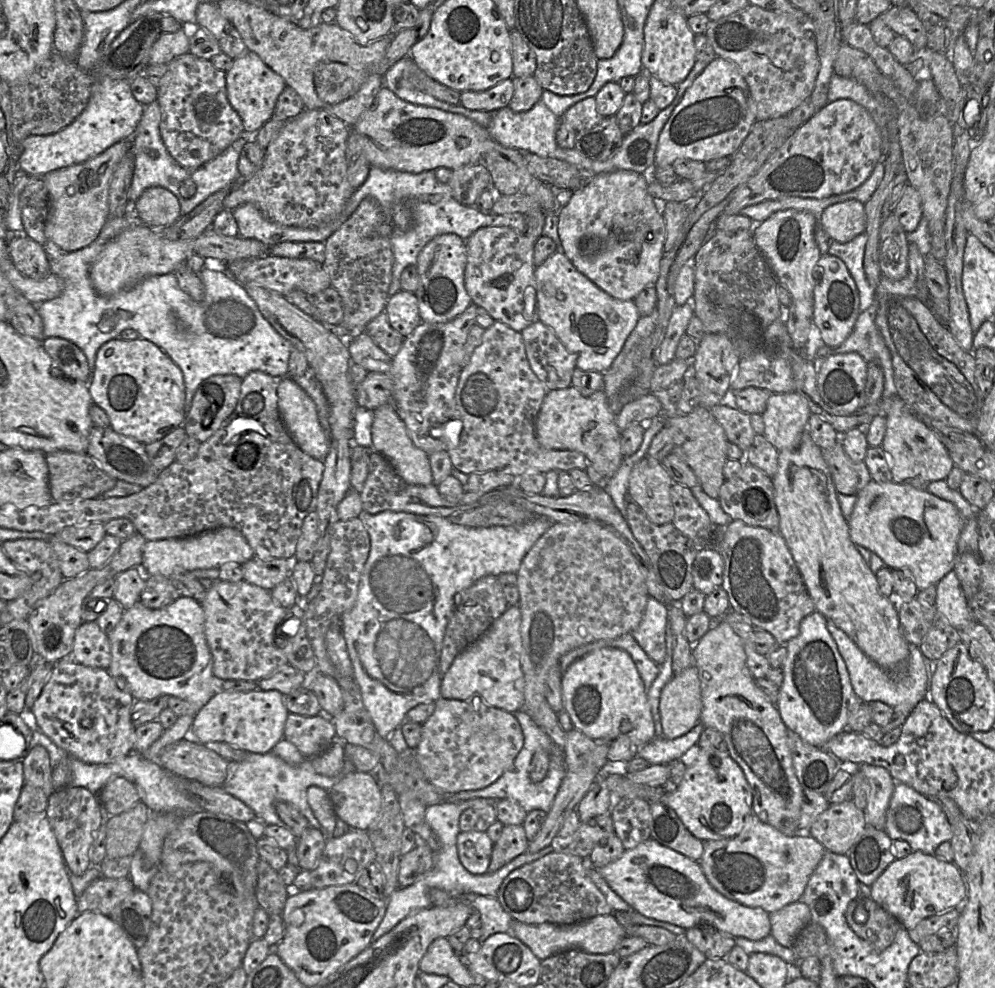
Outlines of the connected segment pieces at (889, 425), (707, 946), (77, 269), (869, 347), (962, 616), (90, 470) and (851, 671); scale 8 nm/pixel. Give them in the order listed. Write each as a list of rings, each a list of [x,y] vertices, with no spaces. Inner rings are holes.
[[[912,413],[886,416],[886,432],[881,447],[890,460],[892,481],[901,483],[919,477],[927,482],[945,480],[954,467],[953,460],[935,433]]]
[[[704,925],[687,929],[686,937],[708,959],[725,959],[735,946],[734,937]]]
[[[128,212],[123,217],[108,217],[98,237],[90,245],[73,252],[63,251],[60,248],[45,249],[51,274],[59,276],[64,282],[64,289],[58,297],[35,304],[44,324],[45,338],[59,337],[77,345],[85,354],[93,372],[97,352],[104,343],[119,338],[126,329],[136,330],[141,338],[160,347],[182,370],[186,388],[187,413],[196,390],[211,376],[234,374],[243,379],[252,371],[262,371],[276,379],[288,376],[292,344],[272,327],[243,285],[225,270],[205,268],[198,273],[198,277],[205,286],[205,297],[200,302],[194,301],[181,289],[175,273],[148,276],[115,295],[100,295],[90,278],[91,267],[106,244],[131,225]]]
[[[881,285],[875,291],[873,304],[861,312],[854,328],[847,339],[831,351],[832,354],[857,352],[867,363],[878,364],[884,373],[884,390],[882,397],[896,395],[893,383],[893,368],[890,351],[875,324],[878,304],[877,297],[893,294],[892,291],[881,290]]]
[[[954,570],[948,572],[936,584],[936,589],[935,608],[939,616],[945,618],[959,632],[976,624]]]
[[[56,451],[45,454],[48,466],[48,484],[52,501],[70,501],[75,499],[93,499],[101,497],[112,489],[117,479],[109,476],[87,453]]]
[[[827,619],[827,629],[835,640],[838,650],[846,664],[850,682],[860,701],[867,703],[881,701],[891,706],[894,711],[910,713],[922,700],[929,698],[929,685],[933,675],[934,662],[921,652],[920,645],[909,644],[909,665],[906,672],[889,673],[870,659],[854,641],[834,622]]]

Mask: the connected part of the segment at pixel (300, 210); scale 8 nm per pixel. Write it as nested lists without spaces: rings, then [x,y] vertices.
[[[304,109],[296,117],[285,122],[282,129],[271,140],[266,148],[265,158],[261,168],[251,178],[246,181],[239,182],[237,186],[231,189],[230,193],[223,200],[222,209],[233,210],[242,204],[253,203],[268,220],[284,226],[311,228],[319,225],[322,222],[329,222],[332,218],[339,215],[343,211],[345,204],[355,191],[347,179],[346,148],[349,134],[350,127],[341,119],[328,113],[327,111],[323,109]]]

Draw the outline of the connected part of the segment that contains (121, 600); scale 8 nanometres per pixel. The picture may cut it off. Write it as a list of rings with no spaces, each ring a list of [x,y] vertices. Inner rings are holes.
[[[141,565],[118,574],[115,579],[113,598],[126,610],[139,601],[145,587],[145,571]]]

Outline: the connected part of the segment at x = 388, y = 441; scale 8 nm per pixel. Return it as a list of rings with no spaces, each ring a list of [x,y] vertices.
[[[389,401],[373,411],[372,441],[373,449],[383,455],[394,470],[407,483],[413,485],[429,485],[434,483],[429,455],[416,447],[408,436],[404,422],[398,416],[392,401]]]

